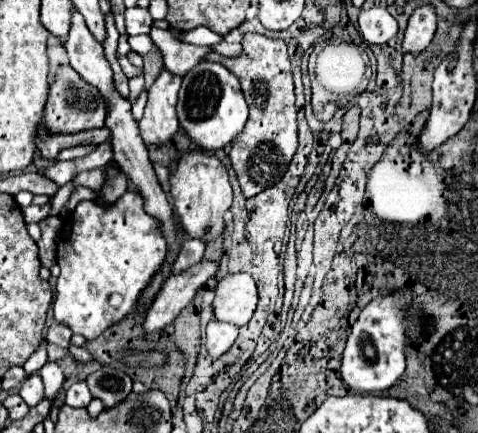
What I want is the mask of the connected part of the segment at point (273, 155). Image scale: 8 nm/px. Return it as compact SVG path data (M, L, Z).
M245 33L241 45L243 51L237 57L207 53L203 59L221 63L231 69L231 73L237 75L245 101L249 105L247 125L231 141L229 159L237 173L237 181L241 185L243 195L253 197L263 189L275 185L285 175L285 169L297 151L297 107L287 43L283 39L271 39L259 33Z

